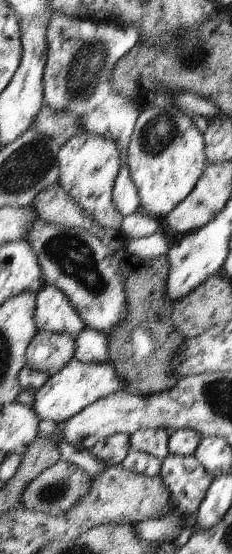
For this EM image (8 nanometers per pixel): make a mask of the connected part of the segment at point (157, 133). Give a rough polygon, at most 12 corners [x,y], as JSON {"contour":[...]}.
{"contour":[[174,104],[140,112],[127,163],[164,218],[205,172],[204,139]]}

